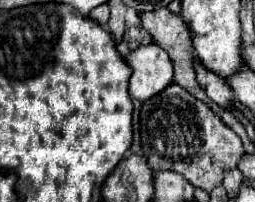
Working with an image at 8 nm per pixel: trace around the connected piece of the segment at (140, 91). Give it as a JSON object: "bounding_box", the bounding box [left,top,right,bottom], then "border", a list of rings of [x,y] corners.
{"bounding_box":[126,44,172,102],"border":[[[156,44],[138,46],[126,56],[126,64],[132,68],[130,76],[130,96],[144,102],[148,96],[162,92],[172,84],[172,62],[164,50]]]}

